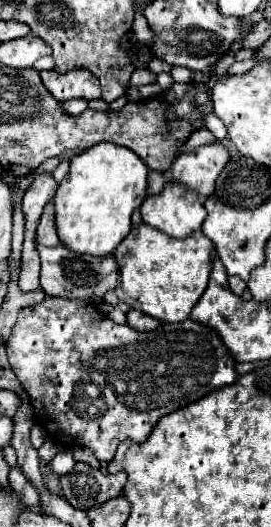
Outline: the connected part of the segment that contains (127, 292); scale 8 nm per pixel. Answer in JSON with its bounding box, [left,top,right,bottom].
[114,223,216,321]

